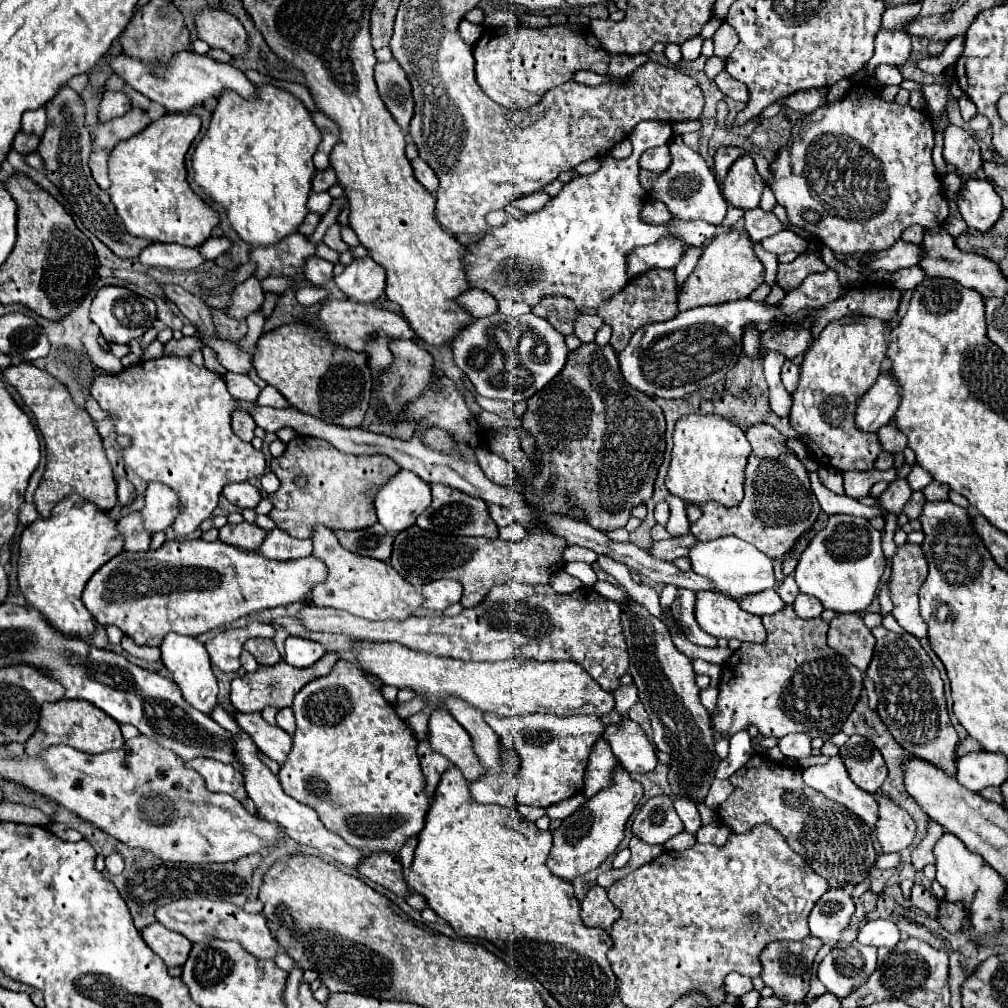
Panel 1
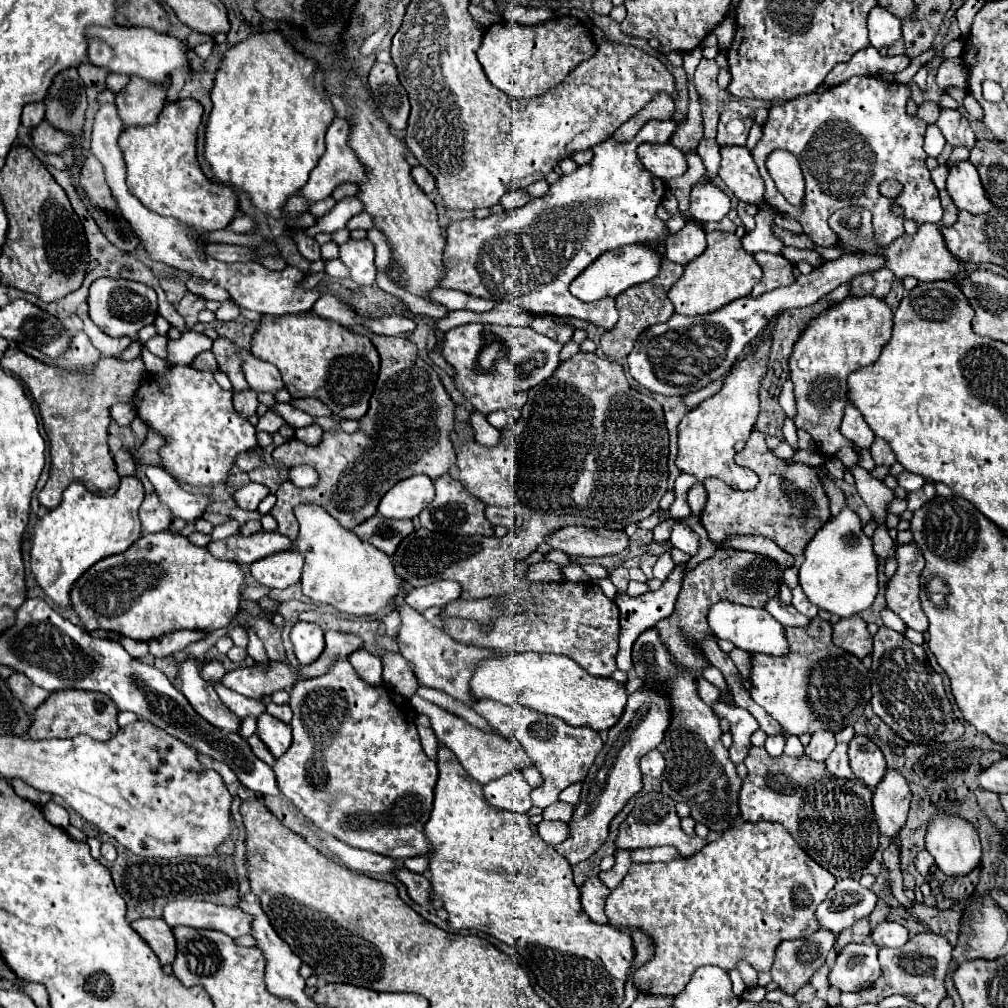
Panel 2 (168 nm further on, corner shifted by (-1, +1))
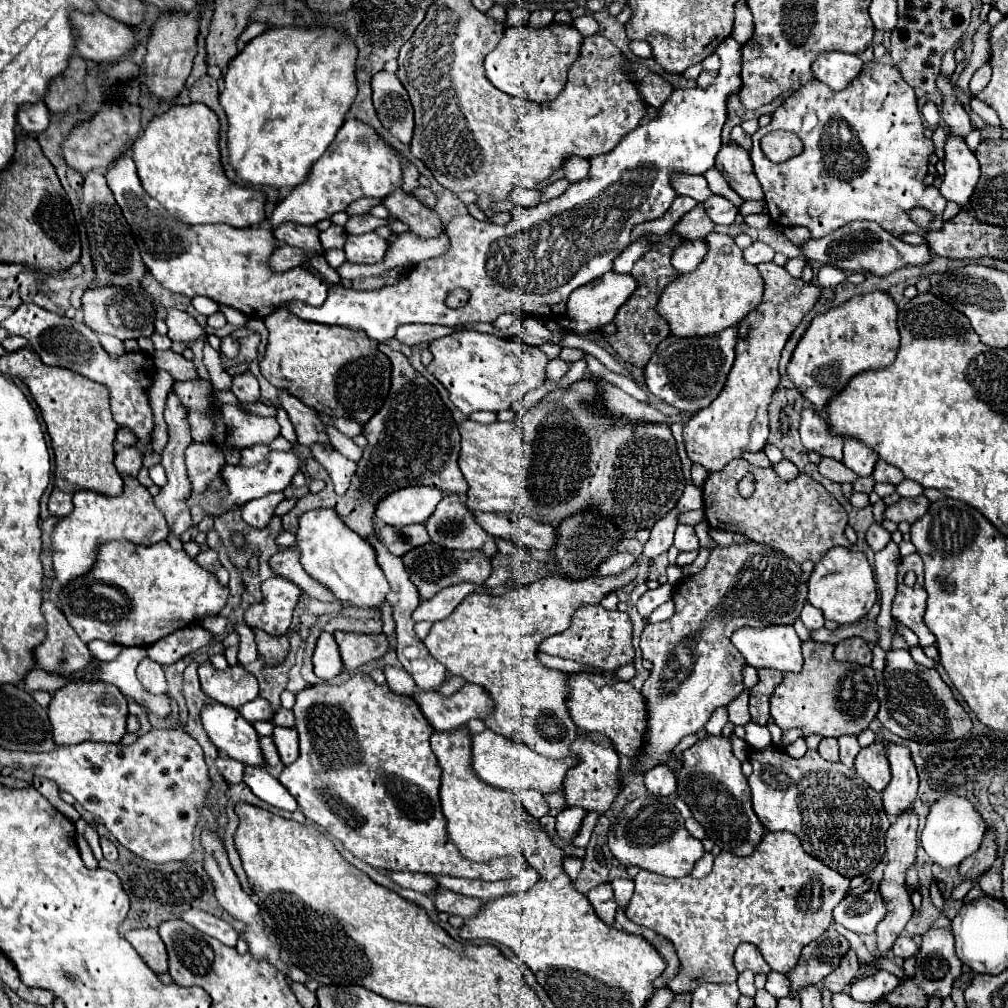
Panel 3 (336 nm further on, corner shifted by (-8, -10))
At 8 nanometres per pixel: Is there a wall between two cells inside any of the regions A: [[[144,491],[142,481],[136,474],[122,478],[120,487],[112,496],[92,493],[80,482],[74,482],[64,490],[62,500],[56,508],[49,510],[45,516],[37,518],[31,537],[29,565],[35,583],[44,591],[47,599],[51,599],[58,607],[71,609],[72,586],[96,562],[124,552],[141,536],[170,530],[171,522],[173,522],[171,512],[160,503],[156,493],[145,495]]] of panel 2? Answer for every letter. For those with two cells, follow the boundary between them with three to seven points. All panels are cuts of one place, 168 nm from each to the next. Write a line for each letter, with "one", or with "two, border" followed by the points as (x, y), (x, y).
A: two, border (145, 495), (138, 508), (141, 535)

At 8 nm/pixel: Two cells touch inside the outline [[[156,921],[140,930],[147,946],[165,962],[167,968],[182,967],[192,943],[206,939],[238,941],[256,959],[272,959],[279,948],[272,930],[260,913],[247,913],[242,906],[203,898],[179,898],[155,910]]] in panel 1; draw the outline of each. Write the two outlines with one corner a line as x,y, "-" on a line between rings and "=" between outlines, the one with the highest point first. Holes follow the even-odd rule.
179,898
156,909
155,918
158,923
170,931
184,935
192,943
213,938
238,941
243,949
254,955
256,959
274,960
274,955
279,948
263,914
247,913
242,906
226,901
=
157,921
140,930
147,946
165,962
167,968
182,967
191,951
192,941
176,931
170,931

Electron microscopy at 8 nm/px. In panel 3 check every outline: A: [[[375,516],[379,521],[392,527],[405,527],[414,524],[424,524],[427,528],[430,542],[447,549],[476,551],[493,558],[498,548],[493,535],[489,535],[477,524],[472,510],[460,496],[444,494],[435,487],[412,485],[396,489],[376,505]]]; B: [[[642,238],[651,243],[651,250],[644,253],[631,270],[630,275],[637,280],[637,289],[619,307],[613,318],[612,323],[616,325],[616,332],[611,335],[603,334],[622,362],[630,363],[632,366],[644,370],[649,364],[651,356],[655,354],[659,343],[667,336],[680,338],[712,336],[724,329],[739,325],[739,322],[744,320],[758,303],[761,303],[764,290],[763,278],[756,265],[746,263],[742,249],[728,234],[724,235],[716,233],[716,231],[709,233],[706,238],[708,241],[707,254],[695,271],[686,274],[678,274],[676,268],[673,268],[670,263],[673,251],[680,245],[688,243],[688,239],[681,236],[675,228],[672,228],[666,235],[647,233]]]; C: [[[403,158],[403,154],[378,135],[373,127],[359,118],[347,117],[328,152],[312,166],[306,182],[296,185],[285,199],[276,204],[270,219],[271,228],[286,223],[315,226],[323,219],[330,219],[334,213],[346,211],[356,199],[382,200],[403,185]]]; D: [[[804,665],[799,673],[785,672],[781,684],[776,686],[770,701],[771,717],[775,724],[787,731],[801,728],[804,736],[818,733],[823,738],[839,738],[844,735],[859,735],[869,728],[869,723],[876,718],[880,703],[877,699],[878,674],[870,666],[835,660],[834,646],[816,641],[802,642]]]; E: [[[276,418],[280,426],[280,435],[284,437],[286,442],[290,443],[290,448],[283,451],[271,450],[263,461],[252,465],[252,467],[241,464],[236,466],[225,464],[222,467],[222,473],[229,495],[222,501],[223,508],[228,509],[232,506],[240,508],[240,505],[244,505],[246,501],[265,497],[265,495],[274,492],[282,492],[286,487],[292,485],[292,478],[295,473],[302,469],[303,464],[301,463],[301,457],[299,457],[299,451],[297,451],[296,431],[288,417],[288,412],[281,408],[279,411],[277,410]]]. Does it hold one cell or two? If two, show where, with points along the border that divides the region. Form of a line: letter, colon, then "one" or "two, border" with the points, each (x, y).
A: two, border (444, 494), (434, 509), (424, 523)
B: two, border (678, 276), (662, 290), (654, 307), (659, 316), (668, 325), (670, 335)
C: one
D: one
E: one

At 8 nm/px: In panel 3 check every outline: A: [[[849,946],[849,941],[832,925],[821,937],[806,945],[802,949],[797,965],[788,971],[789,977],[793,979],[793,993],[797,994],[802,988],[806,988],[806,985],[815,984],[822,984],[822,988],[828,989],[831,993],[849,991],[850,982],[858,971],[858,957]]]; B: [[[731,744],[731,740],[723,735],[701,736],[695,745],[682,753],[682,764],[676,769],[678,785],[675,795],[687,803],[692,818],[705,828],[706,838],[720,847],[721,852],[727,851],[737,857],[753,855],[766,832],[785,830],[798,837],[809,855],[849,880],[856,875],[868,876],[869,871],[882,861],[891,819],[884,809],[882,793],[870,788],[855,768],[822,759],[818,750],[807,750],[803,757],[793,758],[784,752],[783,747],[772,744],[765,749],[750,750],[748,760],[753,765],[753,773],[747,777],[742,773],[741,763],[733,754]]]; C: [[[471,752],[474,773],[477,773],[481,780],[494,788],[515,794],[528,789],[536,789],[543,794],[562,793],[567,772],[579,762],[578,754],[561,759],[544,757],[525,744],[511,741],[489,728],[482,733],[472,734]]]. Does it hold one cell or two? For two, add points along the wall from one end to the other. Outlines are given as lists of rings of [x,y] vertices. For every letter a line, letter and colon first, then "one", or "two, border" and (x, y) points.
A: two, border (850, 948), (842, 956), (834, 969), (820, 983)
B: two, border (748, 777), (747, 783), (752, 809), (766, 831)
C: one

